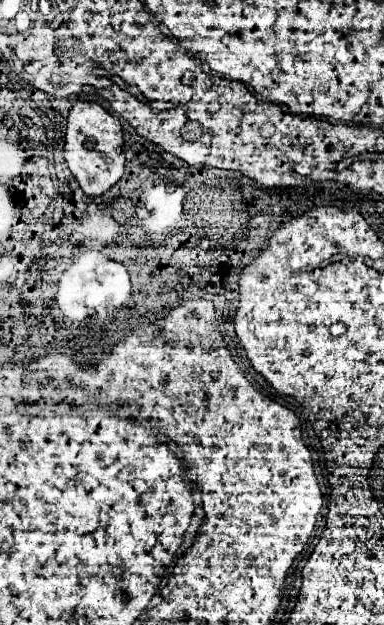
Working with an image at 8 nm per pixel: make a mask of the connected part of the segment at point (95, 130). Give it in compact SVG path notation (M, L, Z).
M77 102L67 116L65 162L87 196L101 196L115 186L125 170L123 130L119 118L111 116L97 102Z

